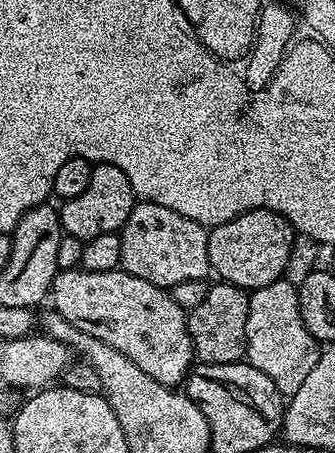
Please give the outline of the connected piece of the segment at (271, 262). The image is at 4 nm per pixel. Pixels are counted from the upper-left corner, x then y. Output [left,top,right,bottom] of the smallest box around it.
[206,208,295,290]

